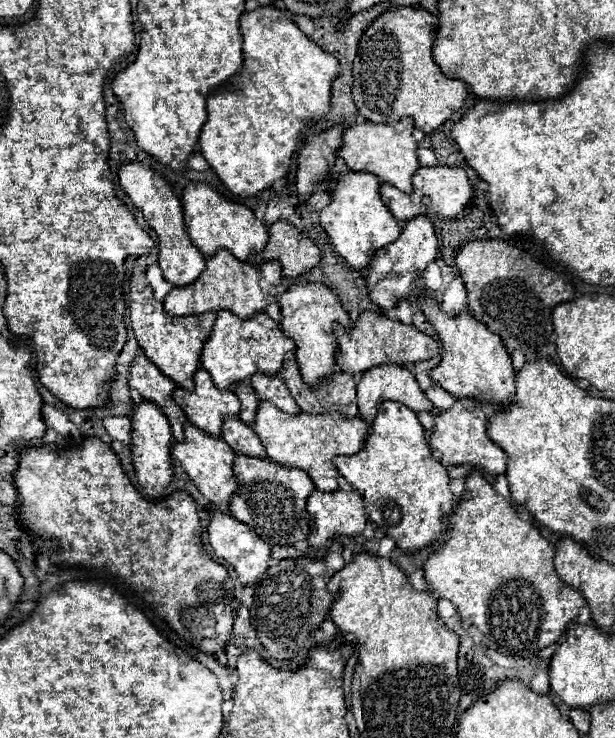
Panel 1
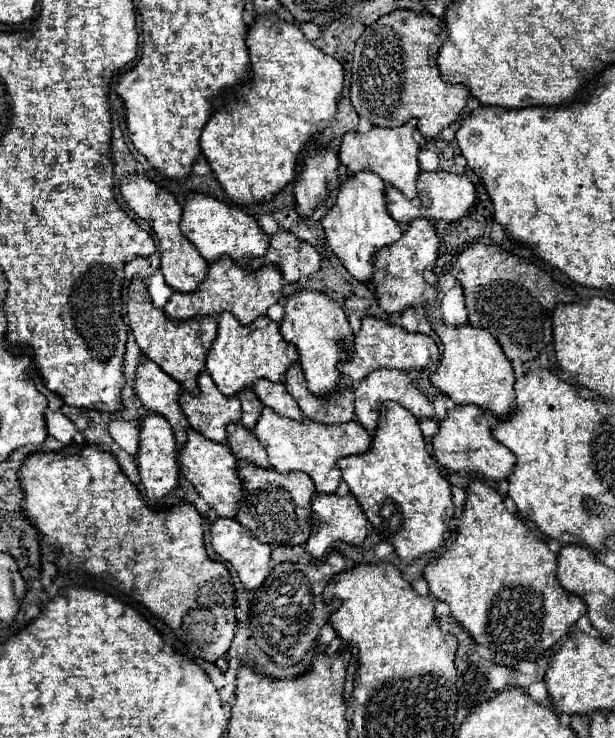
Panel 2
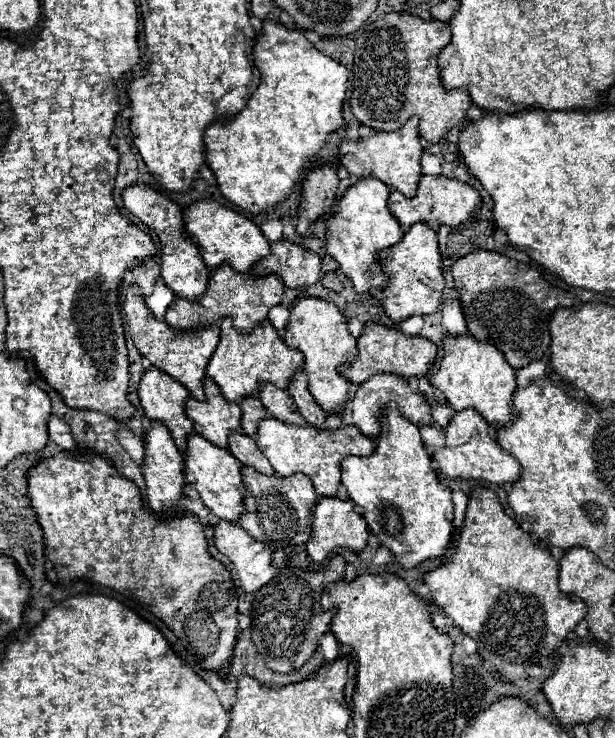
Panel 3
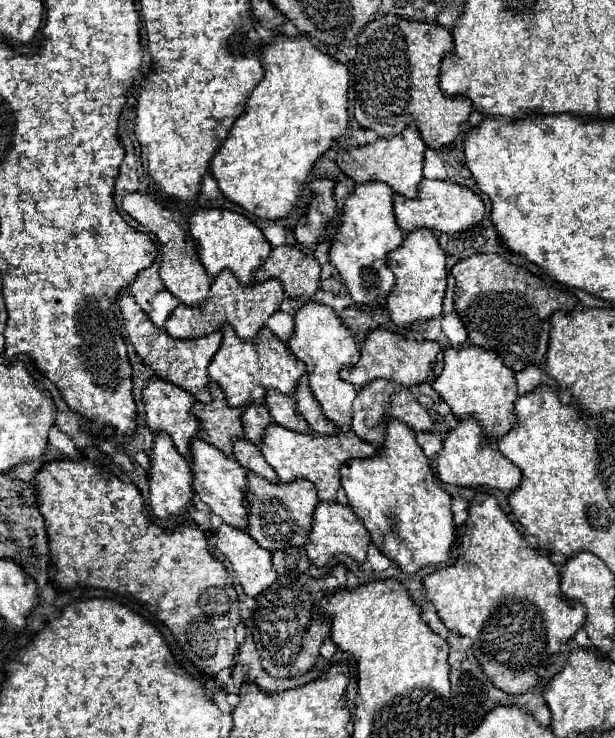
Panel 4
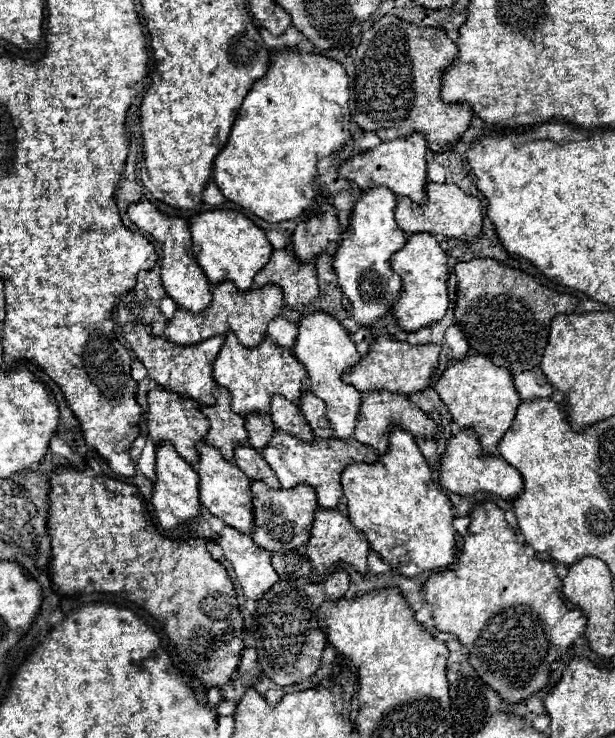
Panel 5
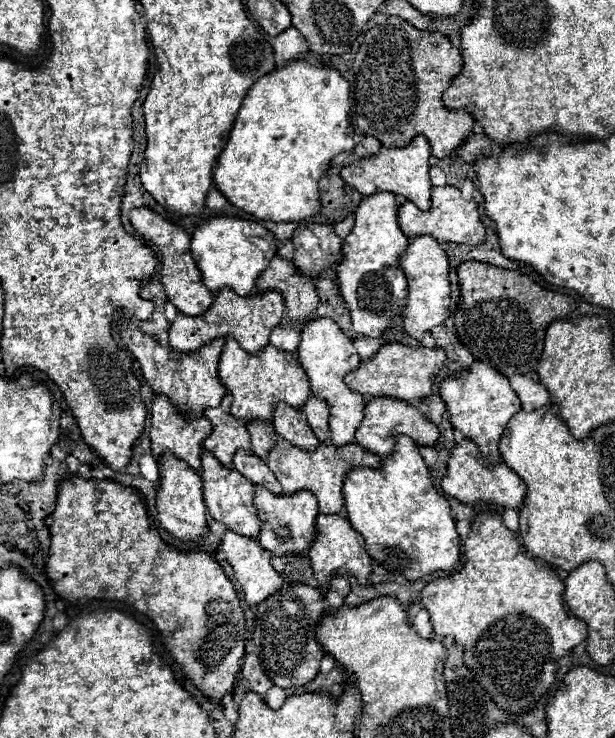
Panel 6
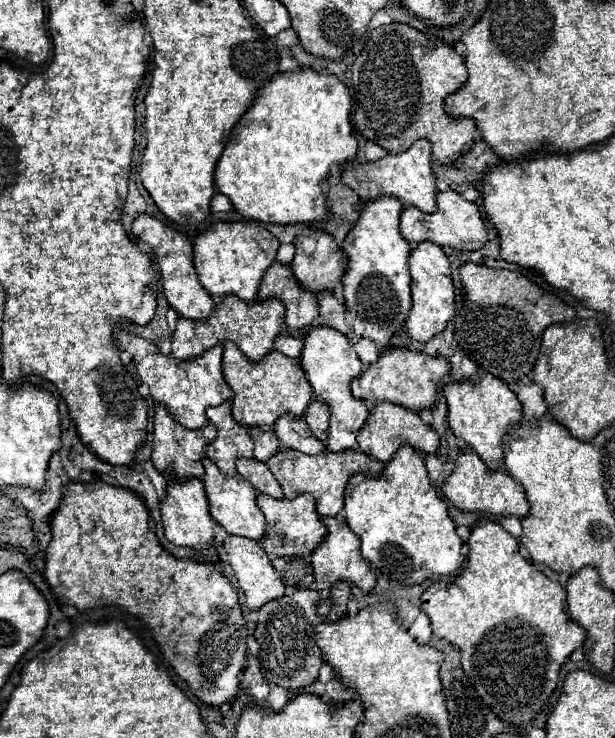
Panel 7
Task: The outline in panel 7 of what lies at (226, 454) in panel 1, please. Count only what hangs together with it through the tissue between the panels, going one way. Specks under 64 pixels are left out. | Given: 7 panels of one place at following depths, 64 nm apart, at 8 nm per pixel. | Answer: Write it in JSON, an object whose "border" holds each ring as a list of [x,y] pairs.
{"border":[[[204,458],[202,464],[204,464],[204,470],[206,470],[204,472],[204,490],[206,490],[206,498],[208,498],[208,504],[210,504],[212,518],[220,526],[224,526],[228,530],[228,534],[250,538],[250,540],[262,540],[264,530],[266,530],[266,522],[264,522],[264,514],[256,506],[254,486],[244,482],[244,478],[240,478],[240,474],[234,474],[234,476],[222,474],[220,468],[214,466],[214,462],[210,458]]]}

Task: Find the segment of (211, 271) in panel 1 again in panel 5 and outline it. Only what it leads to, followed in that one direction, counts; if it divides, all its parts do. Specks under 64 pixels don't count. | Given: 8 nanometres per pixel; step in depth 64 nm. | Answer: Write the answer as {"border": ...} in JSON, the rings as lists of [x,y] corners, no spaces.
{"border":[[[224,280],[214,286],[212,302],[208,304],[208,310],[202,310],[200,314],[188,314],[188,310],[178,308],[176,314],[166,324],[166,338],[176,344],[192,346],[202,340],[208,340],[212,336],[218,336],[218,334],[232,330],[238,336],[240,344],[252,348],[262,342],[268,324],[278,314],[282,314],[282,306],[284,306],[284,296],[280,294],[280,286],[262,286],[256,290],[242,292],[234,286],[234,282]]]}

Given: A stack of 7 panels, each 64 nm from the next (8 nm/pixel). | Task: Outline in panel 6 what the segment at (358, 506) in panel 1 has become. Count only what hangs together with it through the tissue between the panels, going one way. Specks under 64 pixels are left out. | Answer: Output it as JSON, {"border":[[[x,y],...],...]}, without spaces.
{"border":[[[318,514],[316,518],[316,538],[314,544],[308,550],[310,560],[312,560],[312,568],[314,568],[314,576],[318,578],[318,582],[328,582],[332,576],[332,572],[336,570],[350,570],[354,572],[354,576],[358,578],[360,584],[368,584],[368,576],[370,576],[370,562],[372,558],[368,558],[368,552],[364,550],[364,538],[352,530],[350,522],[338,514]]]}

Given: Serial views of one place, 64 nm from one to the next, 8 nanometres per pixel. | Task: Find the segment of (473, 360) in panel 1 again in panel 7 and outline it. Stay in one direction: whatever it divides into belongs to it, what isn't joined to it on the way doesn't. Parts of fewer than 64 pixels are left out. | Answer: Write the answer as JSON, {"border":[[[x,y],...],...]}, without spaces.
{"border":[[[478,368],[478,380],[464,378],[462,382],[450,382],[442,390],[448,402],[448,424],[452,432],[466,440],[466,444],[486,462],[490,470],[504,468],[504,454],[502,454],[502,438],[508,432],[510,424],[522,420],[522,404],[518,402],[516,394],[496,376],[488,374],[486,370]]]}

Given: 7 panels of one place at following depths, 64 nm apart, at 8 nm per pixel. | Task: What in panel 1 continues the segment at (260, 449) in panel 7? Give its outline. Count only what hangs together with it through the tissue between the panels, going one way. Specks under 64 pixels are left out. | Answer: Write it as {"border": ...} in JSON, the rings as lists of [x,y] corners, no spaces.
{"border":[[[236,382],[236,386],[232,390],[240,398],[240,402],[242,402],[238,418],[244,420],[246,424],[252,424],[256,408],[258,408],[258,402],[260,402],[258,396],[256,396],[256,392],[254,392],[254,388],[250,386],[250,382]]]}

